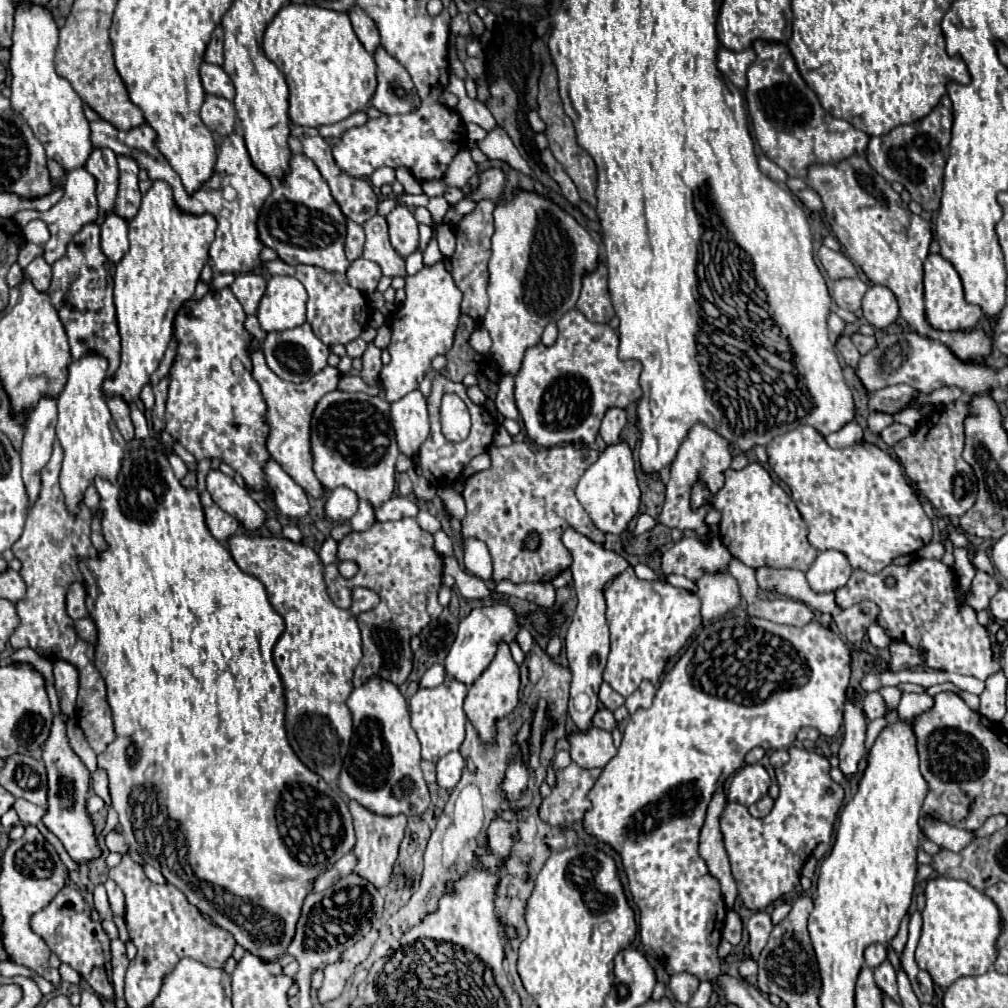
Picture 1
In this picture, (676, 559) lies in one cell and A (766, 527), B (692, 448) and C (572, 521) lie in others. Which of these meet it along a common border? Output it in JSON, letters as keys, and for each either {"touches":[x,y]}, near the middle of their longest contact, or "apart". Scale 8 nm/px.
{"A":{"touches":[724,546]},"B":{"touches":[705,541]},"C":"apart"}

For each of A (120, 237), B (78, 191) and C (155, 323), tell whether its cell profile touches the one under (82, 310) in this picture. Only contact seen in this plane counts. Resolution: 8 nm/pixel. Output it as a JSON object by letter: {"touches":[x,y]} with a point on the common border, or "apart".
{"A":{"touches":[102,250]},"B":{"touches":[72,237]},"C":{"touches":[117,324]}}

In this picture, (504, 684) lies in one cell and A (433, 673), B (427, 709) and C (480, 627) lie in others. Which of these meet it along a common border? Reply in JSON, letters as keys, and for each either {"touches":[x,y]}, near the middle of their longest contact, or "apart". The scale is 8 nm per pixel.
{"A":"apart","B":{"touches":[463,704]},"C":{"touches":[490,662]}}

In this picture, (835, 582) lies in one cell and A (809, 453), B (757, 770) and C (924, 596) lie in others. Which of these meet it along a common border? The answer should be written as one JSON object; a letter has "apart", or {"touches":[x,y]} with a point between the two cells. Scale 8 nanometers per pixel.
{"A":{"touches":[842,553]},"B":"apart","C":{"touches":[846,582]}}

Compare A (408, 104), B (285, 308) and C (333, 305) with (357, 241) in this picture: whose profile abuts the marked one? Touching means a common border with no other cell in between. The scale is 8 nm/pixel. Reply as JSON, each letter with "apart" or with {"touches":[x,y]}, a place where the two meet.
{"A":"apart","B":"apart","C":"apart"}

